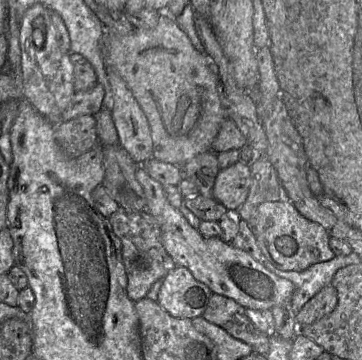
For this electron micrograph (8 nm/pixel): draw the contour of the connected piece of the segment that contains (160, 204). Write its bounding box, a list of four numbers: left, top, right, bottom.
[135,165,294,310]

